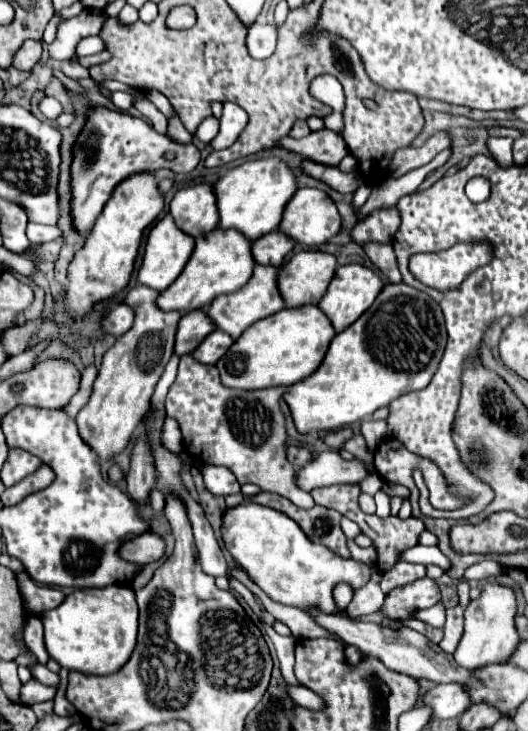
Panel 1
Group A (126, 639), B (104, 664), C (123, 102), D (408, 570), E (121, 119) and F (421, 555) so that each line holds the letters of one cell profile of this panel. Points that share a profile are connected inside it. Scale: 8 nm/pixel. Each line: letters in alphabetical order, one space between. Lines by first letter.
A B
C
D
E
F

